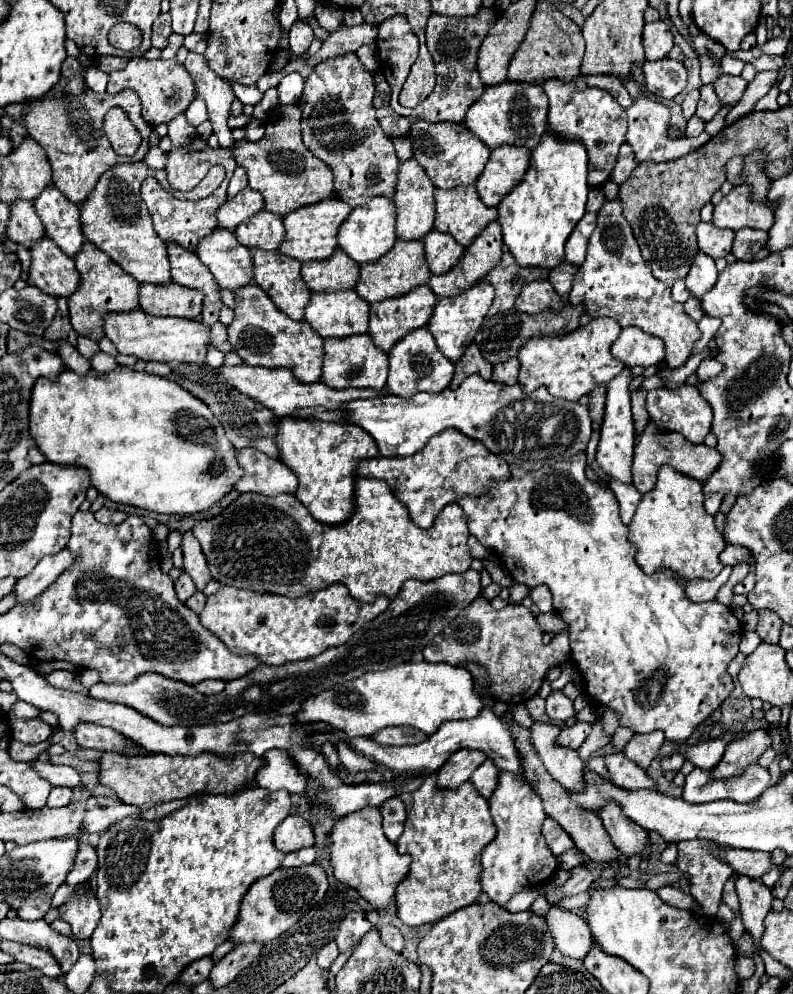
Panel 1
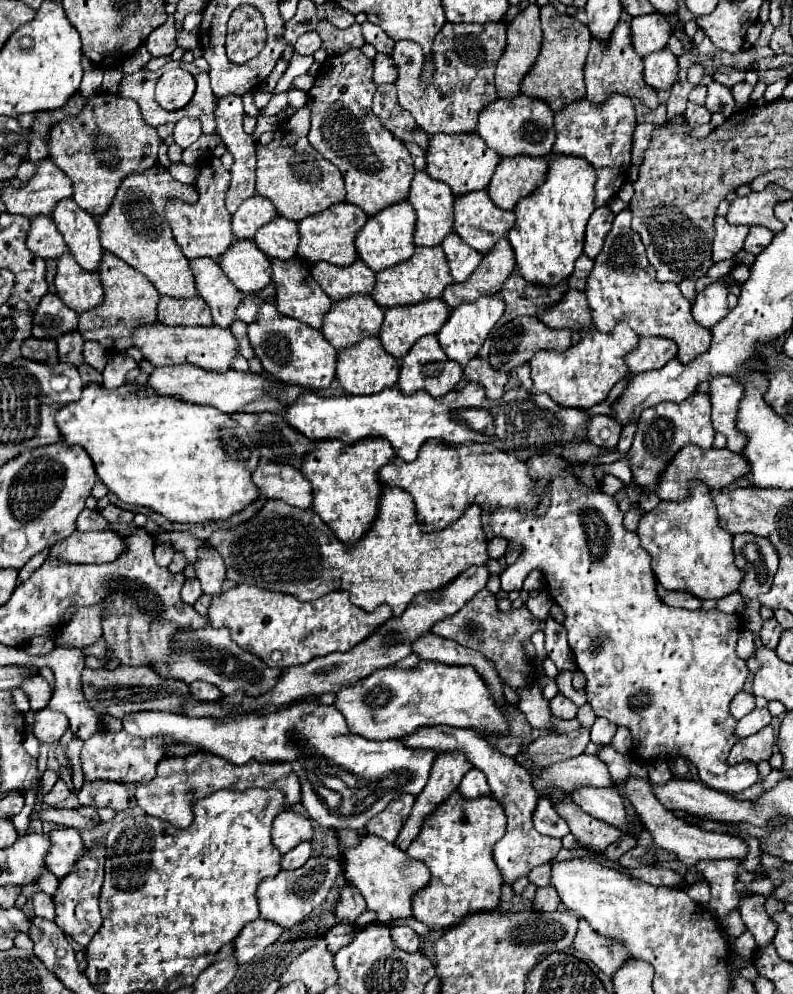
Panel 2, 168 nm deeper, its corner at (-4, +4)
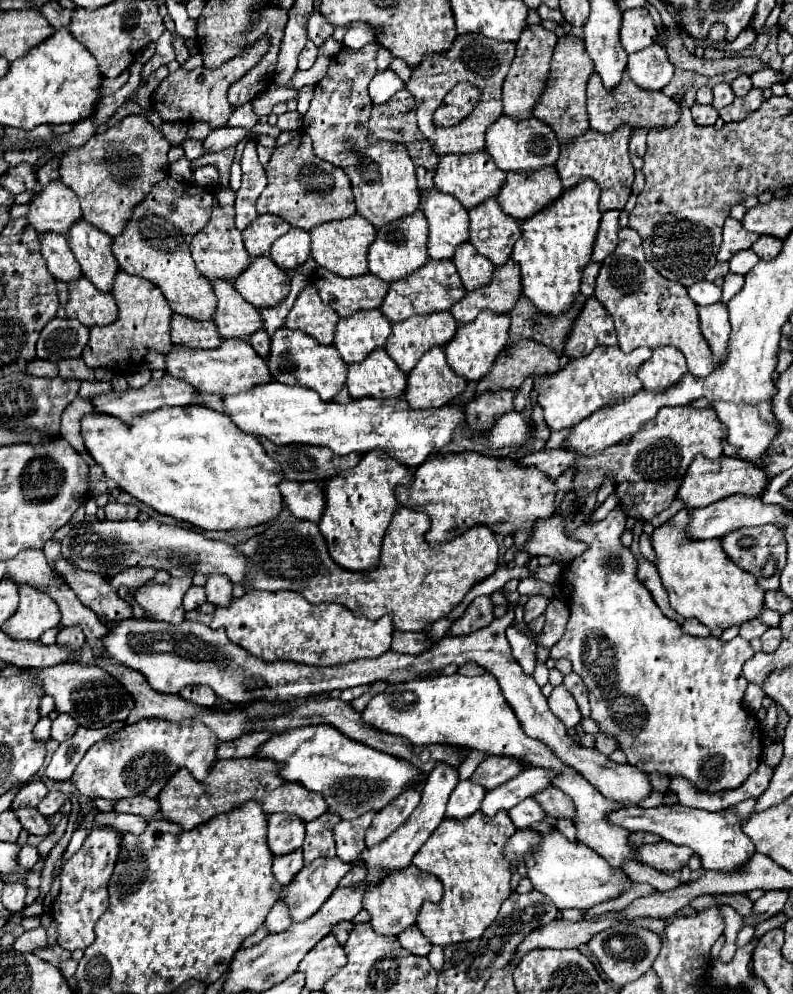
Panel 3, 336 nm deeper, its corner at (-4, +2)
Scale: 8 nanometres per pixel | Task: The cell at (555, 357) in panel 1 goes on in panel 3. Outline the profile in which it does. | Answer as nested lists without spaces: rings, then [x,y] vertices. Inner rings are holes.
[[[597,347],[585,357],[571,359],[563,369],[535,377],[535,391],[537,403],[545,411],[545,423],[551,431],[573,427],[585,417],[593,415],[603,405],[611,403],[613,399],[623,399],[637,393],[643,385],[635,375],[639,365],[651,357],[651,349],[639,347],[631,353],[623,353],[619,347]]]

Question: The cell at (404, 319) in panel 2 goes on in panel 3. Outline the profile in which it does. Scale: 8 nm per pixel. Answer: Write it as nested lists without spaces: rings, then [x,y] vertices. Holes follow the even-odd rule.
[[[449,311],[413,315],[401,323],[391,325],[385,351],[403,373],[409,373],[429,347],[445,345],[455,331],[457,321]]]

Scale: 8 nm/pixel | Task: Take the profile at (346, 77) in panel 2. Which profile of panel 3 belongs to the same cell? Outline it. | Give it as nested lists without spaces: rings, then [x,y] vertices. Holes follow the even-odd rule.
[[[375,43],[359,51],[343,47],[335,57],[331,57],[329,71],[315,85],[311,107],[303,115],[303,131],[311,135],[317,157],[341,167],[347,173],[353,187],[357,213],[375,227],[381,227],[417,211],[419,187],[415,181],[415,165],[405,145],[391,141],[371,143],[369,113],[373,101],[367,93],[367,85],[377,73],[375,49]]]

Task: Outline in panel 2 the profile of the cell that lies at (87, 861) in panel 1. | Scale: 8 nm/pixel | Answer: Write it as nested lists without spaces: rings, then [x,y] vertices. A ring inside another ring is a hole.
[[[77,829],[51,831],[49,839],[51,839],[51,849],[49,855],[45,855],[45,865],[57,879],[63,879],[75,867],[77,857],[85,845]]]

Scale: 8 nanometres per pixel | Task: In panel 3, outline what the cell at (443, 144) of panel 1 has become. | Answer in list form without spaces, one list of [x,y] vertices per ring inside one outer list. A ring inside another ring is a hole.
[[[487,151],[477,153],[449,153],[439,157],[439,165],[435,169],[435,187],[443,193],[453,195],[465,209],[471,209],[483,203],[489,197],[495,197],[505,181],[505,171],[501,171]]]

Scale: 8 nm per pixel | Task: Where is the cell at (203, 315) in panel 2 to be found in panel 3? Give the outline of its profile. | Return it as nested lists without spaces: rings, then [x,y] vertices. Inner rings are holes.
[[[175,313],[171,319],[171,341],[191,345],[195,349],[211,349],[221,343],[221,335],[213,321],[195,321]]]

